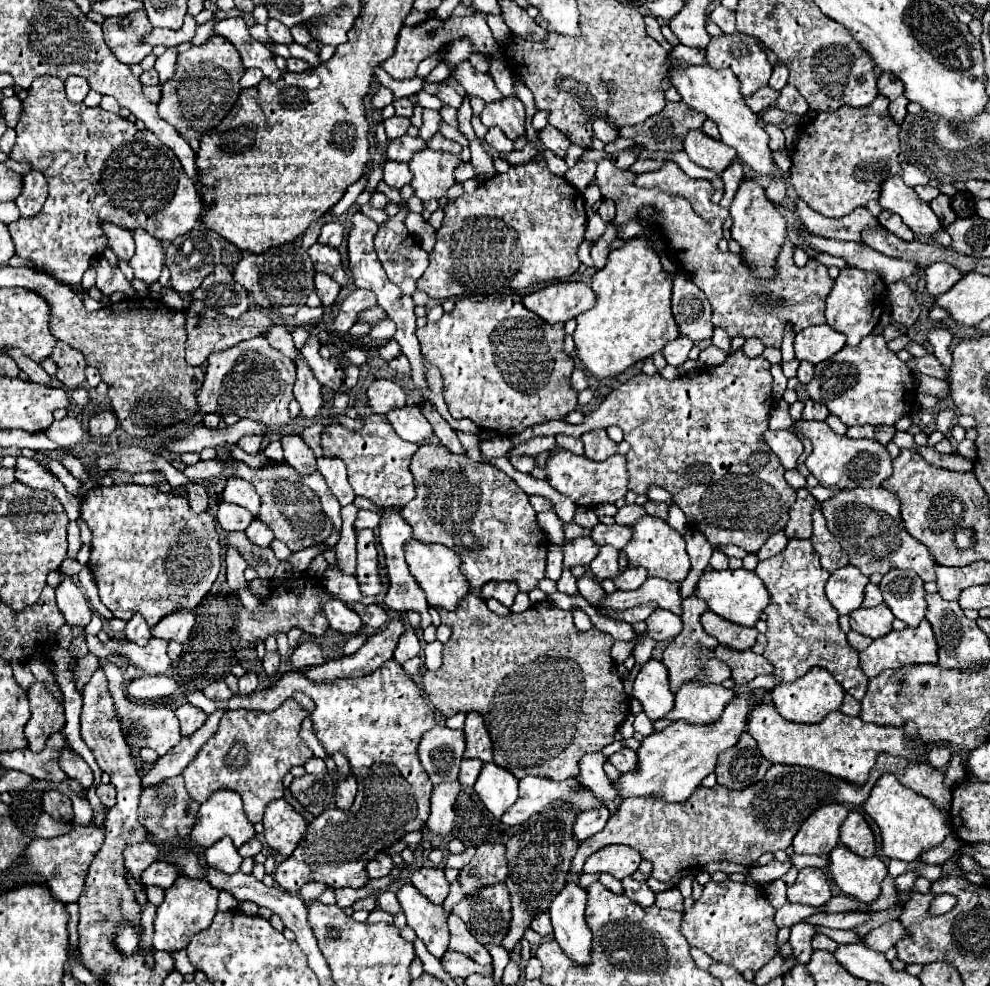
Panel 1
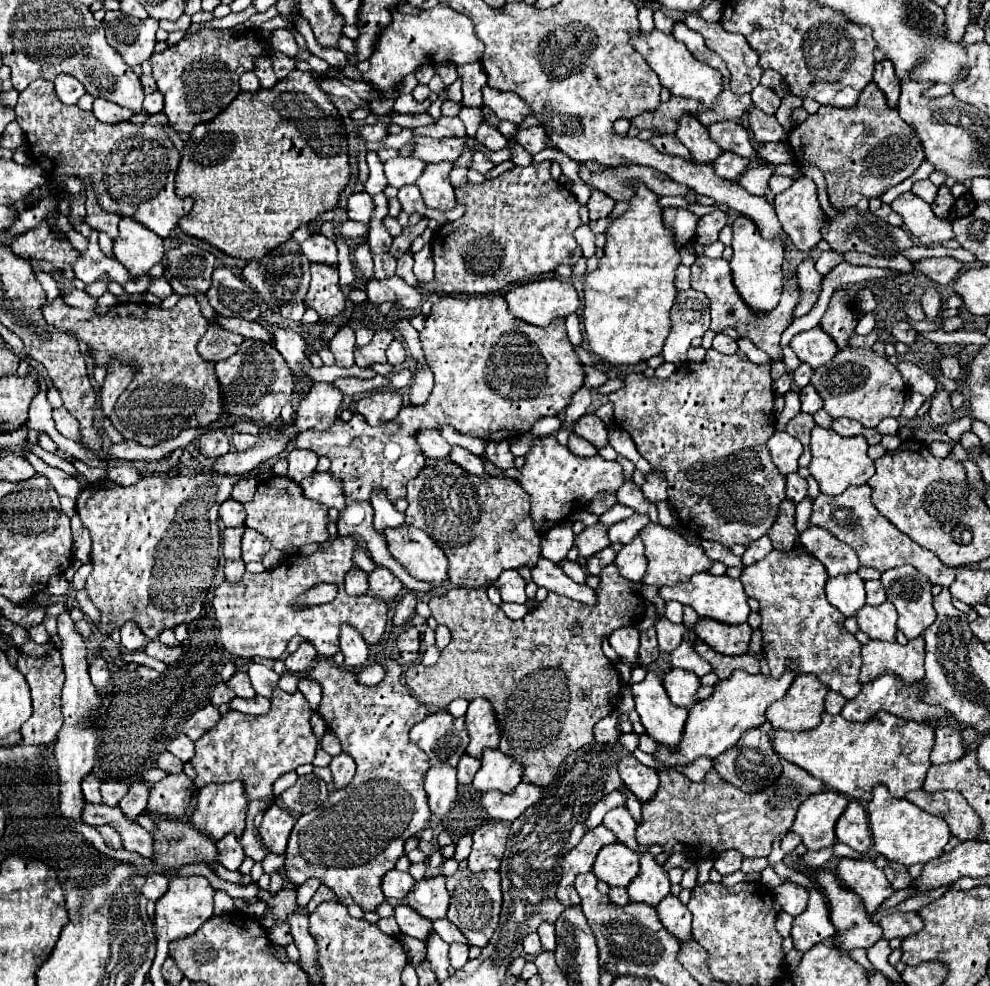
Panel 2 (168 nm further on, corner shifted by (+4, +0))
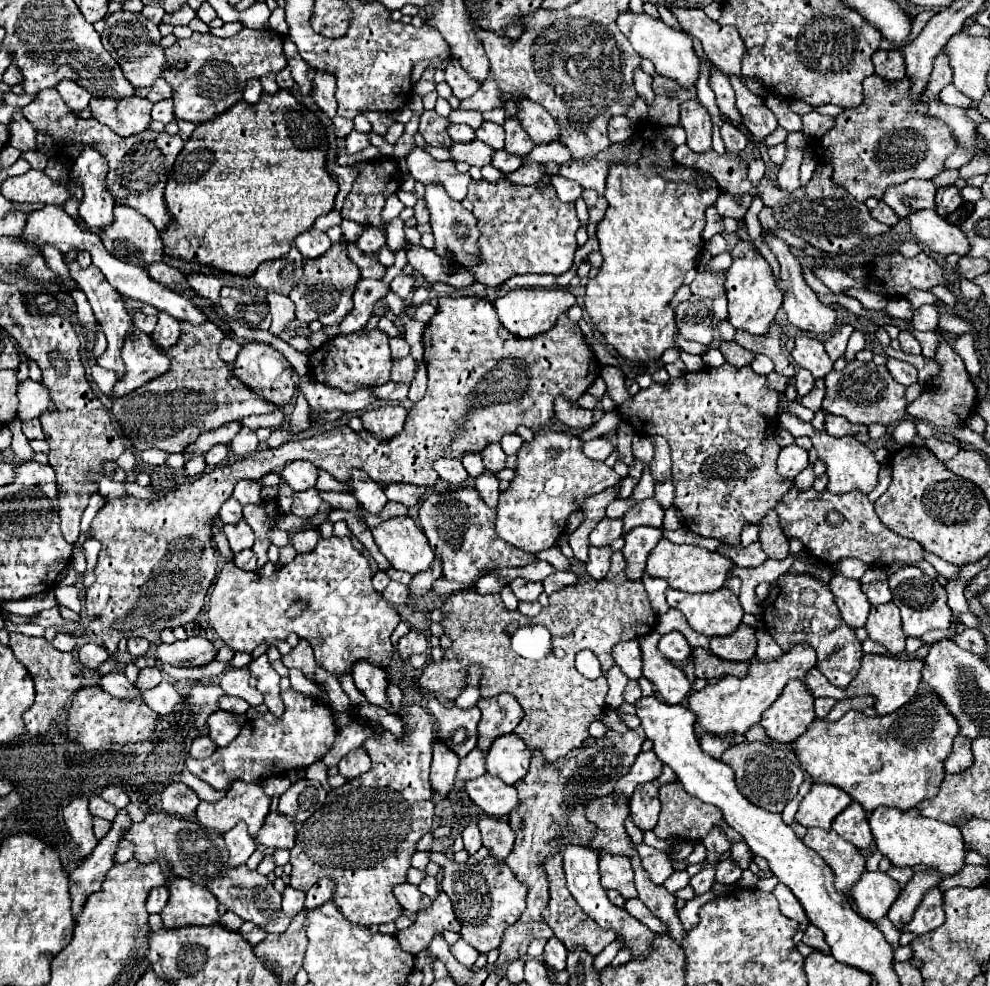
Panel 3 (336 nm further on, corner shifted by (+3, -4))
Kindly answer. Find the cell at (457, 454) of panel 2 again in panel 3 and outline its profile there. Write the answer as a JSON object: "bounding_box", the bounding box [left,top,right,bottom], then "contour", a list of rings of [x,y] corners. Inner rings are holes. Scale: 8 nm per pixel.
{"bounding_box":[474,470,500,506],"contour":[[[484,470],[482,474],[478,474],[474,478],[474,488],[480,492],[482,500],[488,504],[488,506],[496,506],[498,504],[498,496],[500,496],[500,490],[498,490],[498,478],[496,474],[492,474],[490,470]]]}

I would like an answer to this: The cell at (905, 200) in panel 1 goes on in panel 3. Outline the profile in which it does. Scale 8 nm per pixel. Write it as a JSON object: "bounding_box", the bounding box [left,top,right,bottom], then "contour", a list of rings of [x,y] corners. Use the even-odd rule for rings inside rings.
{"bounding_box":[908,210,970,256],"contour":[[[916,210],[908,216],[908,222],[914,238],[932,252],[940,256],[948,256],[952,252],[958,256],[968,254],[970,246],[964,232],[958,226],[948,224],[934,210]]]}

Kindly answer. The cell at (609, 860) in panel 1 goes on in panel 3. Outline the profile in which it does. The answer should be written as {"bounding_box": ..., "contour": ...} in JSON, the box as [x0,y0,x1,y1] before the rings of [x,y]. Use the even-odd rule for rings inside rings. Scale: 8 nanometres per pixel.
{"bounding_box":[600,854,638,900],"contour":[[[602,854],[600,874],[602,888],[616,890],[626,900],[638,896],[634,888],[634,868],[630,866],[630,858],[626,858],[624,854]]]}

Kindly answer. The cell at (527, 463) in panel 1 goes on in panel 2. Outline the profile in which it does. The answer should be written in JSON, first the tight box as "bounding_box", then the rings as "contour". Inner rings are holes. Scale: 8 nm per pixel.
{"bounding_box":[483,442,513,470],"contour":[[[487,442],[487,450],[485,450],[483,458],[499,470],[513,468],[513,454],[511,454],[507,442]]]}

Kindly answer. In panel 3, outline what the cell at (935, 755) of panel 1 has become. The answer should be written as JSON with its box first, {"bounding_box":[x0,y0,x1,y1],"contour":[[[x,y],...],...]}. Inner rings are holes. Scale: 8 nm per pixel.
{"bounding_box":[944,736,972,772],"contour":[[[956,736],[954,738],[954,746],[952,746],[952,752],[950,752],[950,756],[946,758],[946,762],[944,762],[944,768],[948,770],[948,772],[962,772],[962,770],[966,770],[970,764],[972,764],[972,752],[970,752],[970,744],[972,744],[972,740],[970,738],[966,738],[966,736]]]}

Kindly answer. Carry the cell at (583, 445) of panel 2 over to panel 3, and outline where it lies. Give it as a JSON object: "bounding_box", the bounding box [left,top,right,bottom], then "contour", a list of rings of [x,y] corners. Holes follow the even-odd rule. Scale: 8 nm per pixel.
{"bounding_box":[582,438,614,460],"contour":[[[594,438],[590,442],[584,442],[584,446],[582,446],[582,452],[592,460],[606,460],[606,456],[612,450],[614,450],[614,446],[604,438]]]}

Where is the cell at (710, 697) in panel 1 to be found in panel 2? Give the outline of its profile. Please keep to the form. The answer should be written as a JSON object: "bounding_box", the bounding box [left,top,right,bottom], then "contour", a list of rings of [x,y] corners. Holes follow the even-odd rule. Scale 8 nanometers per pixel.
{"bounding_box":[663,668,701,708],"contour":[[[669,668],[663,674],[663,686],[675,706],[691,708],[693,704],[697,704],[695,692],[699,690],[701,684],[699,684],[699,676],[695,676],[693,672],[681,668]]]}

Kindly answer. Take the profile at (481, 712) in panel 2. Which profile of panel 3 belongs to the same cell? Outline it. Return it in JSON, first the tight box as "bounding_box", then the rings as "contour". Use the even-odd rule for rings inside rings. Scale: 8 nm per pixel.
{"bounding_box":[478,694,524,754],"contour":[[[510,694],[482,698],[478,702],[478,708],[482,712],[482,718],[478,724],[478,748],[482,748],[482,752],[486,754],[490,744],[498,736],[514,732],[514,728],[522,720],[524,712],[522,712],[518,700]]]}

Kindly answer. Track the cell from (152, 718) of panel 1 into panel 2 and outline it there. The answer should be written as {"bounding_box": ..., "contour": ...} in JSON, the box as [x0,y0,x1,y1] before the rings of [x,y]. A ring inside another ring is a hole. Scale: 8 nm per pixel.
{"bounding_box":[167,734,195,762],"contour":[[[181,734],[179,738],[169,740],[167,750],[169,750],[171,754],[175,754],[177,758],[181,758],[183,762],[189,762],[189,760],[195,756],[195,744],[193,744],[193,740],[191,740],[189,736],[185,736],[185,734]]]}

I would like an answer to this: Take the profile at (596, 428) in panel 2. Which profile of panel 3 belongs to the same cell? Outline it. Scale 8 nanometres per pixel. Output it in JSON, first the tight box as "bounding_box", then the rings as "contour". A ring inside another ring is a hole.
{"bounding_box":[554,398,594,430],"contour":[[[556,398],[554,402],[554,410],[556,410],[556,418],[560,422],[564,422],[570,428],[576,430],[588,430],[594,426],[592,420],[592,410],[584,410],[574,402],[568,402],[566,398]]]}

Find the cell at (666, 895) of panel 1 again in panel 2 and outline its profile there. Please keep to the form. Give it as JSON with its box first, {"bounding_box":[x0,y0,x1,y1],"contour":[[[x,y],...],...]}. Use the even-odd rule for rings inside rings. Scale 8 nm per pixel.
{"bounding_box":[657,896,691,940],"contour":[[[667,896],[661,900],[661,904],[657,906],[657,914],[661,924],[677,938],[681,940],[689,940],[691,938],[691,914],[687,910],[687,906],[683,906],[679,902],[677,896]]]}

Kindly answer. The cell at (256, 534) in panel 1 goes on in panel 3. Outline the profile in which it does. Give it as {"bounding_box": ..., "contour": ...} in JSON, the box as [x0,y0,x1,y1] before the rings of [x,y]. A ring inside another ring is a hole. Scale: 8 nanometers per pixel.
{"bounding_box":[234,550,256,570],"contour":[[[242,550],[238,556],[234,556],[234,564],[242,570],[256,570],[256,562],[254,550]]]}

